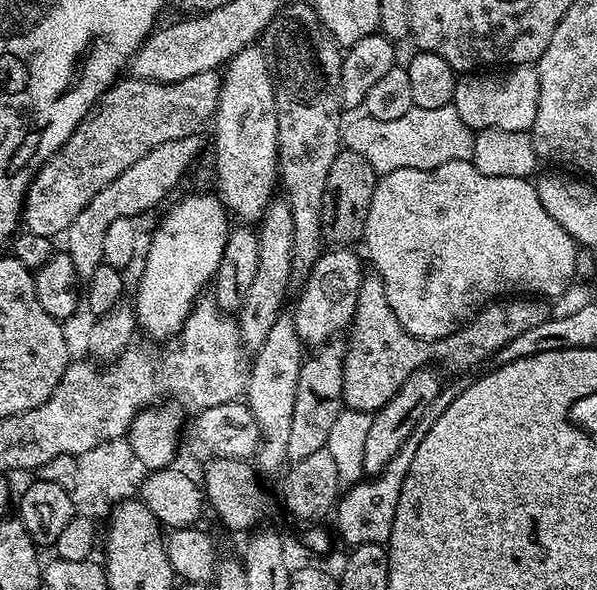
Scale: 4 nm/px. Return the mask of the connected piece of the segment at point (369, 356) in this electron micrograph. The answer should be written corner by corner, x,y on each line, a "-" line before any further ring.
368,273
361,284
355,314
346,335
348,338
345,338
343,405
348,410
364,410
366,414
374,415
395,395
397,388
413,376
413,372
424,369
428,364
438,364
444,371
467,372
463,370
471,370
482,362
490,363
495,353
505,348
513,336
521,336
521,332
537,328
537,324
548,316
548,303
538,297
507,296
484,306
457,333
438,338
436,342
426,342
401,328
401,320
397,320
397,316
393,316
393,308
389,308
385,284
378,274

